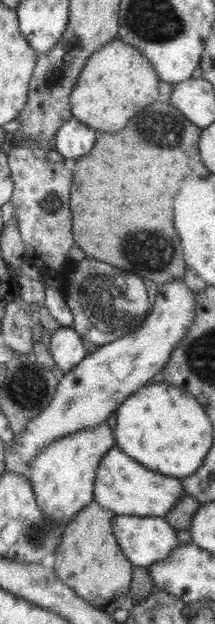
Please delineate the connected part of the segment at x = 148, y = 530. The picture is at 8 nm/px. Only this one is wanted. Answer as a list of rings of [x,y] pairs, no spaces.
[[[115,515],[114,537],[122,553],[134,566],[150,566],[166,559],[180,544],[177,530],[163,517]]]

